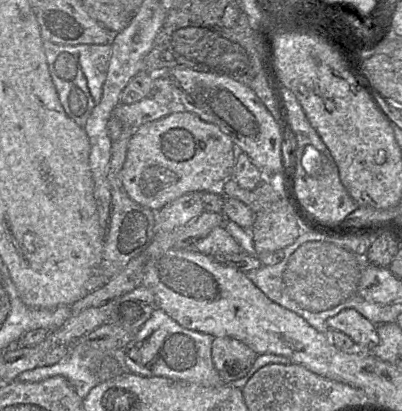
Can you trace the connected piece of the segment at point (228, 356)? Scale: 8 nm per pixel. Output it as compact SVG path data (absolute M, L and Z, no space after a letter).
M214 337L211 355L214 367L229 384L248 373L258 354L235 338Z

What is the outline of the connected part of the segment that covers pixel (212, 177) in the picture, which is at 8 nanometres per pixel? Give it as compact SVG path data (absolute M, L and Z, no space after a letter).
M175 112L137 128L129 141L120 179L125 193L139 205L158 211L188 193L217 190L232 177L238 150L218 126L203 121L191 112Z

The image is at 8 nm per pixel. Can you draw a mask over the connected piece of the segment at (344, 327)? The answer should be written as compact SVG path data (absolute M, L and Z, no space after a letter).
M354 309L341 311L327 319L326 324L329 329L349 336L358 349L367 349L378 345L377 326Z

